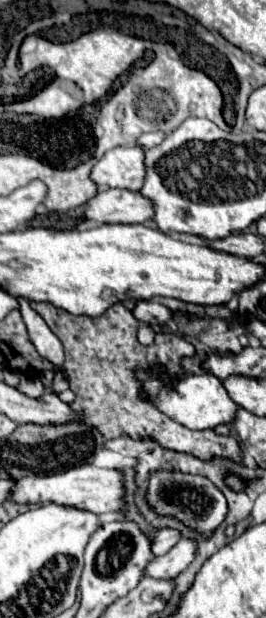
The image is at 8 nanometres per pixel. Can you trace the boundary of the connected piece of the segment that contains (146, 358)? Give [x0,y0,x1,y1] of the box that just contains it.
[30,301,244,463]

